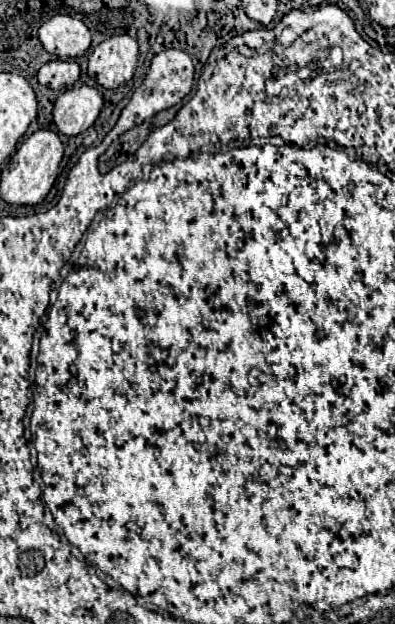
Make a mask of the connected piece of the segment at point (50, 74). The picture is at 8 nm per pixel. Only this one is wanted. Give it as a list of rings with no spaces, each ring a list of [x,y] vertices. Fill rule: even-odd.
[[[69,59],[69,61],[49,61],[37,71],[37,81],[43,87],[55,89],[55,91],[57,89],[65,91],[79,79],[79,73],[81,73],[81,69],[73,59]]]

